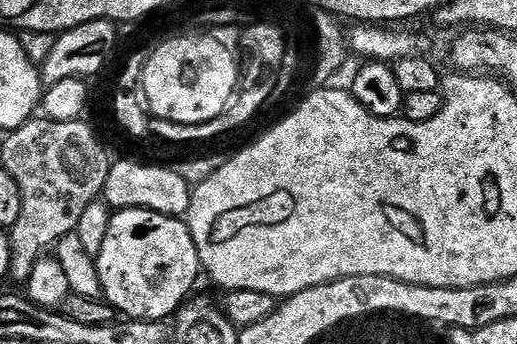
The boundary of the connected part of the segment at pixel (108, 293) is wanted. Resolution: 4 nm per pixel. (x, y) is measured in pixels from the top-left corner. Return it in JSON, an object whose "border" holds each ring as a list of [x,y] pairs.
{"border":[[[119,208],[111,215],[104,246],[100,246],[96,259],[101,299],[111,304],[115,313],[132,320],[162,322],[173,317],[193,293],[190,291],[202,268],[189,223],[143,208]]]}

